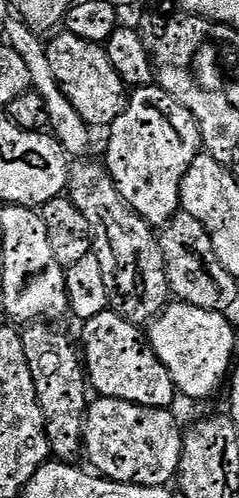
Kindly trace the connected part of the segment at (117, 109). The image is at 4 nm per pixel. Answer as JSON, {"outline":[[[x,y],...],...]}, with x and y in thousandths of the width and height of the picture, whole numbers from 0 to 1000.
{"outline":[[[234,66],[218,84],[192,86],[205,129],[255,185],[322,217],[322,233],[385,257],[456,257],[531,221],[540,175],[506,161],[490,137],[456,120],[444,98],[410,82],[377,84],[331,68]]]}

